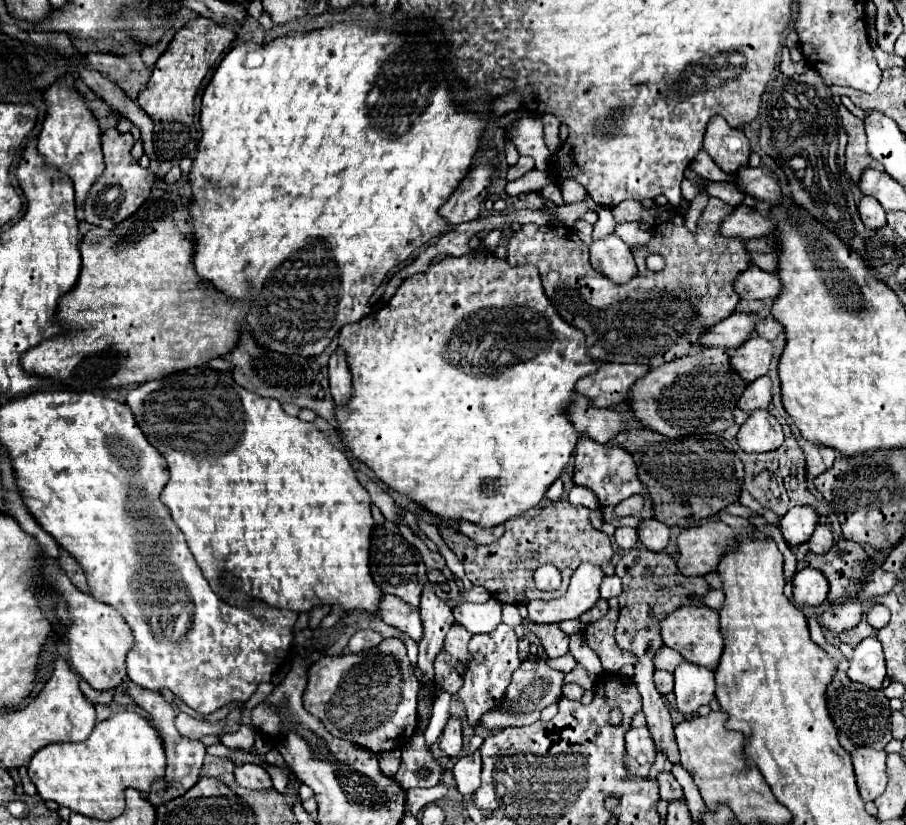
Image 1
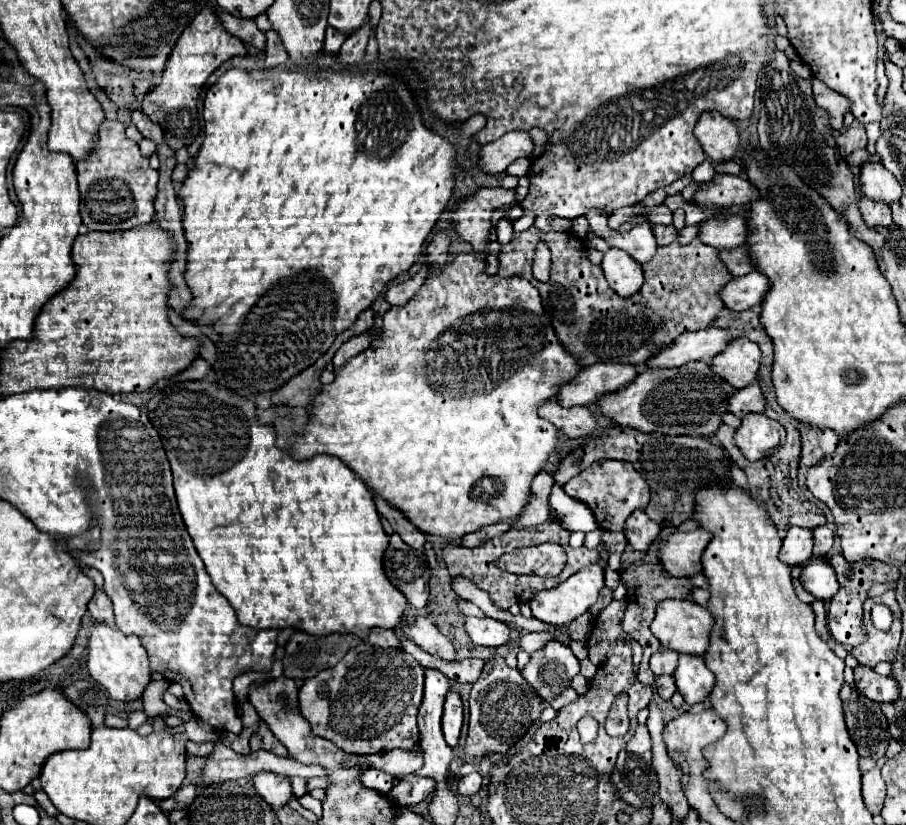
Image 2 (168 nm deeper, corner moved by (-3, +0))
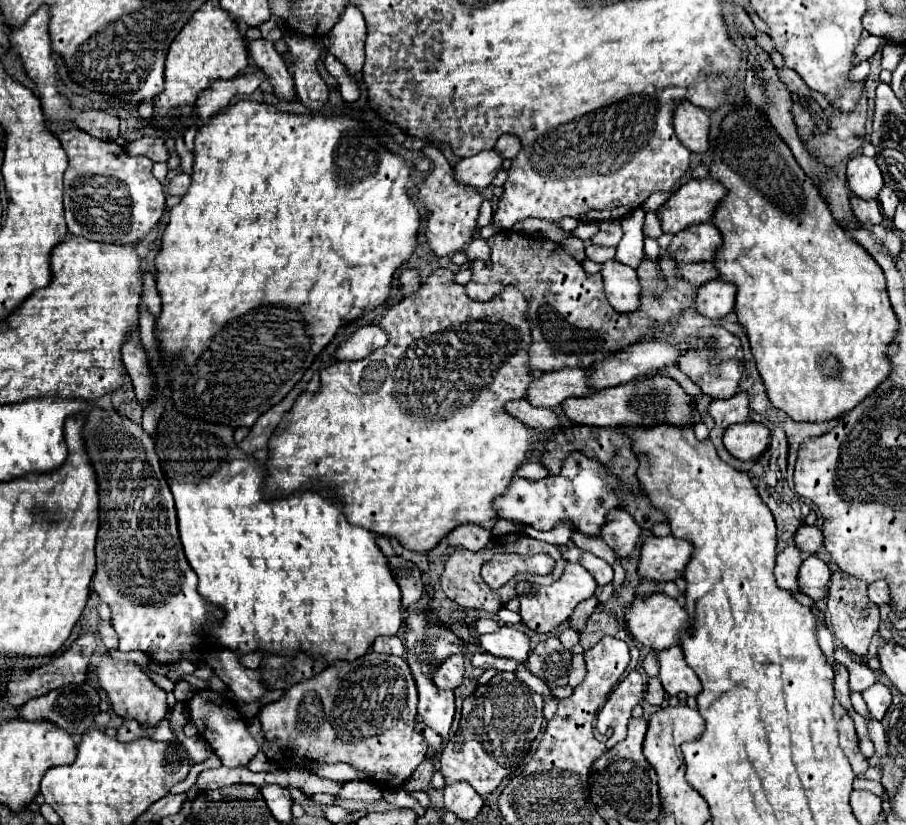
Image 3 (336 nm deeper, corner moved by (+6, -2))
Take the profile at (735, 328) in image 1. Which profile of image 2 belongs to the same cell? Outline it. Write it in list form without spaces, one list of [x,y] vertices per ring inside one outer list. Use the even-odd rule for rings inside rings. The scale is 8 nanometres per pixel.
[[[705,328],[697,332],[685,332],[685,336],[679,336],[669,350],[661,352],[661,356],[653,356],[647,368],[677,368],[691,360],[709,362],[713,356],[723,352],[723,348],[731,340],[731,332],[721,328]]]

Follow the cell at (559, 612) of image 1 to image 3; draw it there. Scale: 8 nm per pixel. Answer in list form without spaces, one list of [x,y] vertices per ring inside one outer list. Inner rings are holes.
[[[568,562],[560,580],[556,580],[550,586],[518,582],[516,592],[518,592],[518,600],[520,600],[522,622],[536,632],[550,632],[550,630],[554,630],[554,626],[566,622],[570,618],[574,606],[580,604],[582,600],[590,598],[594,594],[594,590],[596,590],[596,580],[592,578],[592,574],[584,566],[572,564],[572,562]]]

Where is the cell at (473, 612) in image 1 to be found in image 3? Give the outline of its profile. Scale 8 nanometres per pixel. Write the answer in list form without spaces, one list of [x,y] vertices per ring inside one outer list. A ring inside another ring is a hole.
[[[498,626],[492,634],[480,634],[478,644],[484,652],[524,662],[530,654],[530,638],[514,626]]]

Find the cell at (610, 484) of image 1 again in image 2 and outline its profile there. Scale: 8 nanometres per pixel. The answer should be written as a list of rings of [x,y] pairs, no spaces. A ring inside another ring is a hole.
[[[605,460],[599,464],[597,462],[591,464],[579,476],[569,480],[563,486],[563,490],[567,496],[591,508],[601,530],[613,530],[613,532],[623,530],[623,524],[629,518],[629,514],[633,514],[635,510],[643,510],[649,504],[647,482],[641,478],[641,474],[637,474],[637,470],[629,462],[621,462],[621,460]]]

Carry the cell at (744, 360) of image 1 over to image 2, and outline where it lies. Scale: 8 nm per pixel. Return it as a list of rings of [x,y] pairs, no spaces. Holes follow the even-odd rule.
[[[733,338],[727,348],[717,354],[709,366],[717,376],[725,376],[725,382],[733,384],[733,388],[745,388],[749,386],[759,370],[759,360],[761,360],[761,350],[755,342],[749,338]]]

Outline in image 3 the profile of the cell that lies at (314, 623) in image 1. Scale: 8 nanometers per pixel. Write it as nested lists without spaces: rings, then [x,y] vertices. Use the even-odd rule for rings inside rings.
[[[256,651],[250,654],[243,655],[240,658],[242,665],[246,666],[246,668],[250,668],[256,670],[259,668],[261,659],[263,659],[263,653],[260,651]]]

